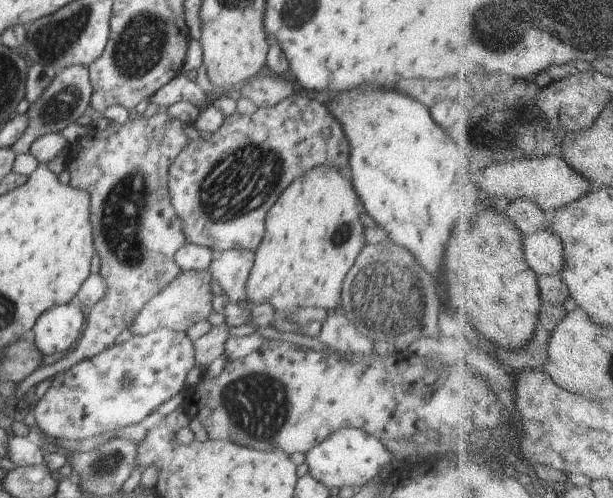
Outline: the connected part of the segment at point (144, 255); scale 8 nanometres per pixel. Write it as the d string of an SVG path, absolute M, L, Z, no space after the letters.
M156 113L148 119L130 120L124 125L111 122L102 130L95 126L88 128L84 138L69 145L66 166L70 171L70 186L88 193L90 197L90 222L93 230L93 247L101 262L101 277L105 280L107 293L100 299L88 315L88 325L74 350L49 366L40 366L33 373L63 373L84 359L96 356L114 344L116 337L129 328L133 318L141 308L168 286L182 271L175 265L175 254L186 244L181 223L175 216L168 192L169 168L185 149L189 138L178 119L167 113Z

